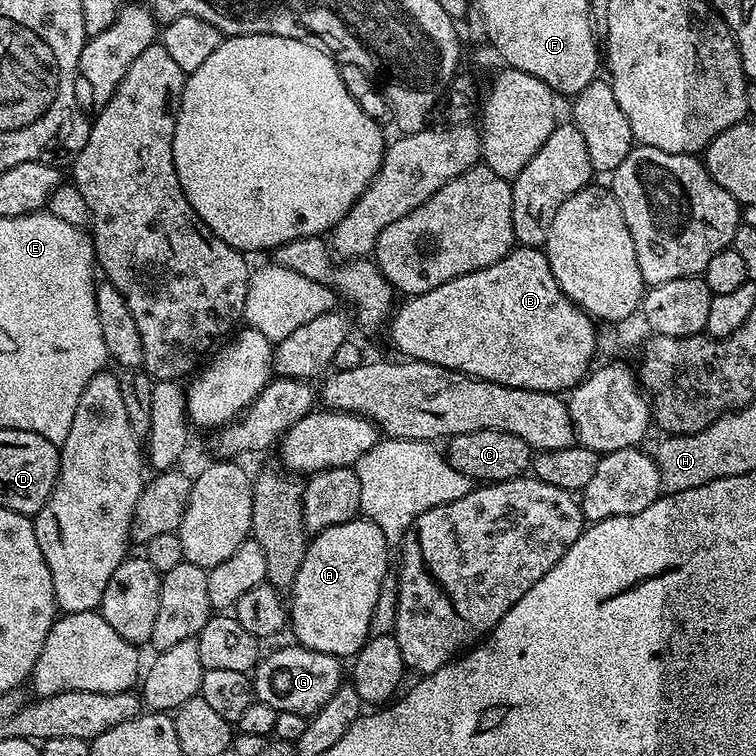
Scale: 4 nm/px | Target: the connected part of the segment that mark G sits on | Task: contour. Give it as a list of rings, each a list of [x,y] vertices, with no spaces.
[[[295,642],[289,644],[289,648],[280,648],[277,652],[270,653],[269,656],[267,653],[256,665],[254,669],[254,696],[255,699],[266,702],[266,706],[274,706],[277,713],[291,710],[294,714],[302,714],[311,718],[316,715],[318,710],[322,710],[322,706],[326,706],[326,702],[330,702],[334,690],[340,688],[342,683],[340,664],[342,664],[342,660],[339,656],[331,656],[330,654],[322,654],[318,650],[301,648]]]

